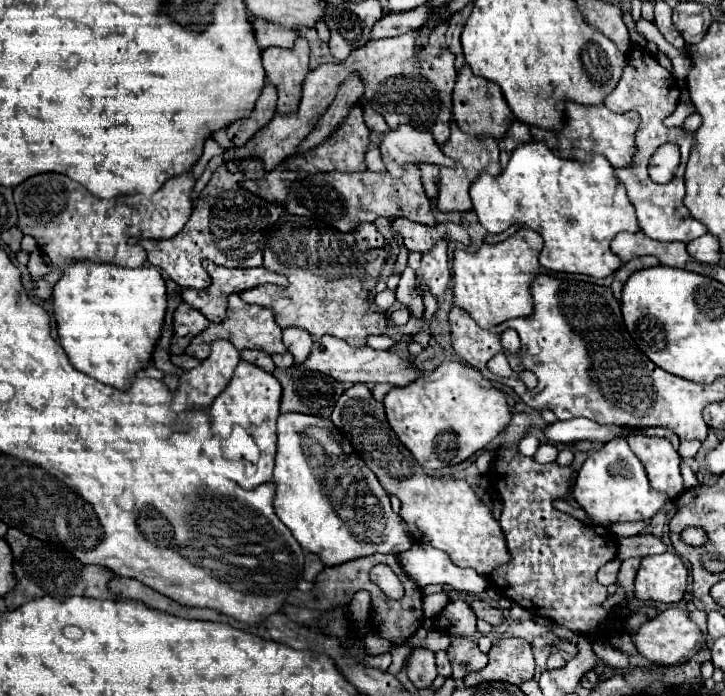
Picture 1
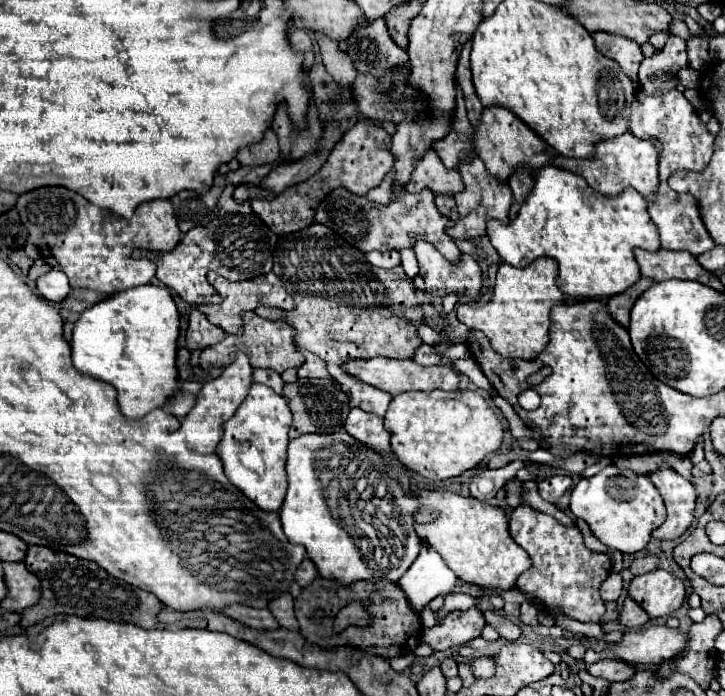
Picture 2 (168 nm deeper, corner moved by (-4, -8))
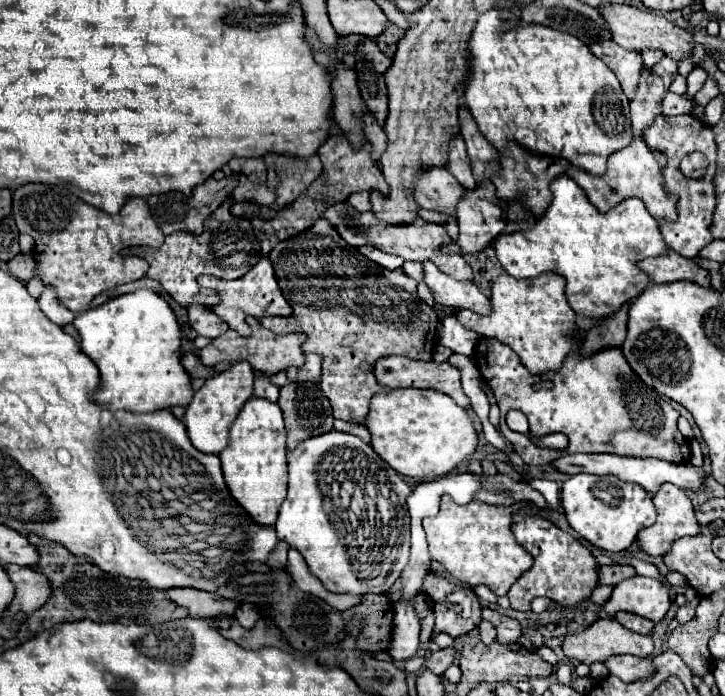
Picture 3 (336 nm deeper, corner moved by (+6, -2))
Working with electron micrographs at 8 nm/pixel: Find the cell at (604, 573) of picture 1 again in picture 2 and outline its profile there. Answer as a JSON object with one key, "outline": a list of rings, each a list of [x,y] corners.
{"outline":[[[610,572],[610,576],[600,586],[600,596],[604,602],[618,600],[622,594],[622,576],[618,572]]]}

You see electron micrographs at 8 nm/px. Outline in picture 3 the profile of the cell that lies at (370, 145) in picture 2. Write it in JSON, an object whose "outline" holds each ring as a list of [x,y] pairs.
{"outline":[[[342,134],[340,136],[330,136],[318,148],[318,156],[322,160],[322,174],[318,176],[318,180],[294,204],[278,210],[278,216],[274,220],[268,220],[268,222],[266,220],[258,220],[258,218],[252,220],[256,236],[262,240],[260,242],[262,244],[262,252],[268,256],[270,250],[272,250],[272,246],[276,246],[276,242],[288,240],[288,238],[292,238],[292,234],[300,234],[300,232],[312,228],[312,222],[316,222],[328,206],[346,200],[354,192],[372,192],[372,190],[378,190],[384,196],[388,196],[388,184],[386,184],[382,172],[372,164],[370,150],[372,150],[370,144],[366,144],[360,150],[354,150],[350,146],[348,138],[342,136]]]}

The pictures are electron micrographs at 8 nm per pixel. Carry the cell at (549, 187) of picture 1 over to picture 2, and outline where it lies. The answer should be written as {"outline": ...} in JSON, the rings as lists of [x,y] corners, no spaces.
{"outline":[[[552,164],[542,166],[534,172],[534,186],[522,202],[516,218],[508,224],[490,220],[486,234],[492,246],[498,250],[500,258],[512,266],[526,266],[538,256],[554,258],[558,262],[556,284],[570,298],[604,298],[620,294],[640,278],[632,250],[644,248],[654,252],[660,248],[658,230],[648,216],[646,202],[634,188],[626,188],[626,192],[620,192],[618,196],[602,196],[600,192],[594,192],[586,180],[582,180],[582,176],[566,172]]]}

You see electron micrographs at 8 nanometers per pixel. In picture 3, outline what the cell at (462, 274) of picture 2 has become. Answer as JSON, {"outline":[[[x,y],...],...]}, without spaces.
{"outline":[[[424,262],[424,282],[432,290],[436,304],[450,306],[456,310],[472,310],[476,314],[490,314],[490,300],[472,284],[458,282],[440,272],[432,262]]]}

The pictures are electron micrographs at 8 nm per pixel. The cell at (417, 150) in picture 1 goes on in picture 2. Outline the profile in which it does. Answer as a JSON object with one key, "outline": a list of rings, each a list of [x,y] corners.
{"outline":[[[430,148],[428,152],[424,152],[424,156],[416,158],[412,178],[404,188],[412,194],[420,192],[422,188],[430,188],[434,194],[456,194],[464,188],[464,184],[460,172],[456,168],[444,168],[438,154]]]}

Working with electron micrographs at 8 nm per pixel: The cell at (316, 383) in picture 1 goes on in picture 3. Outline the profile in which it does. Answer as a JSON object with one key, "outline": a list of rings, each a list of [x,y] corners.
{"outline":[[[290,382],[282,386],[278,406],[286,422],[288,450],[294,450],[304,438],[332,430],[332,408],[316,382]]]}

